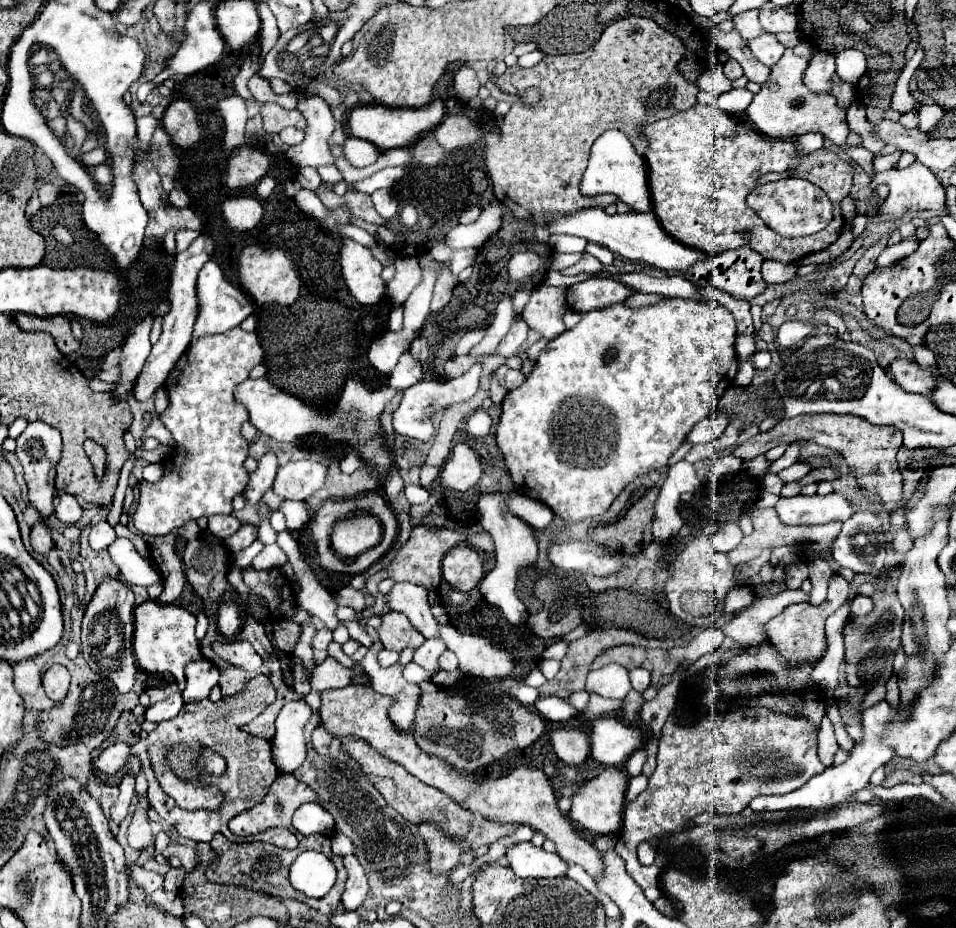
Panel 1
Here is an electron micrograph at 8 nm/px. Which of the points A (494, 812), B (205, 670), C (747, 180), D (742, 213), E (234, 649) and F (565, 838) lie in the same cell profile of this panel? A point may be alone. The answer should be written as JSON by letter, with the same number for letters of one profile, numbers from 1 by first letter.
{"A":1,"B":2,"C":3,"D":3,"E":4,"F":1}

